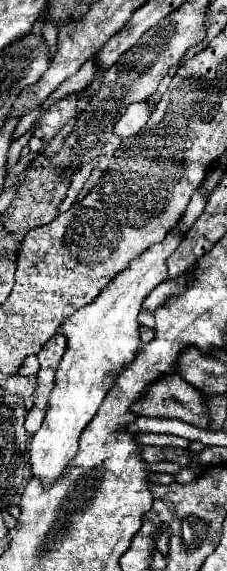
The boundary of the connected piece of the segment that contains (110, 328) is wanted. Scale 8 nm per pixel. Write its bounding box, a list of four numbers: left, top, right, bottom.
[31,229,185,485]

